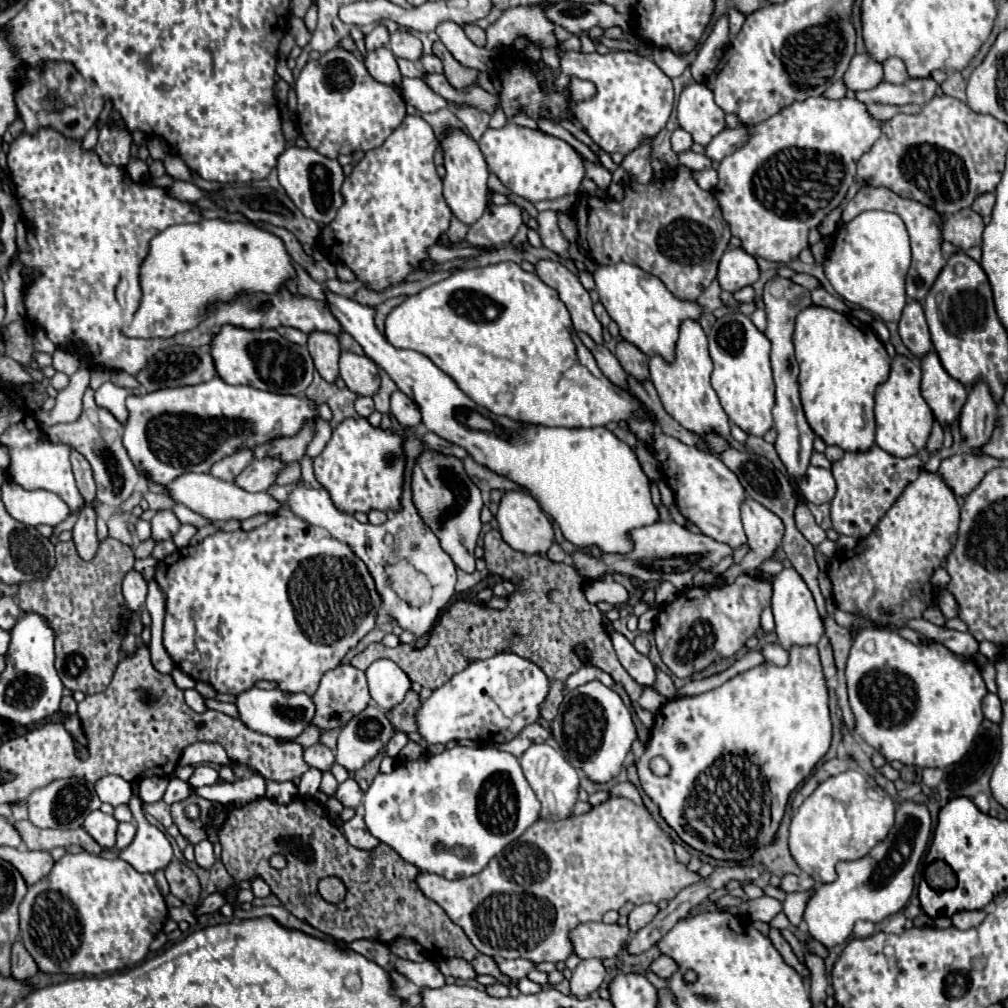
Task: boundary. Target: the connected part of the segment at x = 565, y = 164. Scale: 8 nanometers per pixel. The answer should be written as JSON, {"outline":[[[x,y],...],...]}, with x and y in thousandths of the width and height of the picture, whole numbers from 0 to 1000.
{"outline":[[[500,124],[498,128],[484,128],[474,140],[476,150],[482,156],[486,170],[514,195],[534,201],[548,199],[565,191],[571,191],[579,178],[577,156],[558,138],[544,134],[536,128],[524,128],[518,124]]]}

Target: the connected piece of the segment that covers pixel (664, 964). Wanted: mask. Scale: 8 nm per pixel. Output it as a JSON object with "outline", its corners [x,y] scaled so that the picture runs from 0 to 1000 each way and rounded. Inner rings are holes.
{"outline":[[[657,947],[655,951],[651,951],[651,953],[645,957],[645,961],[647,961],[653,969],[657,969],[657,971],[665,971],[665,969],[673,963],[673,955],[671,955],[667,949]]]}

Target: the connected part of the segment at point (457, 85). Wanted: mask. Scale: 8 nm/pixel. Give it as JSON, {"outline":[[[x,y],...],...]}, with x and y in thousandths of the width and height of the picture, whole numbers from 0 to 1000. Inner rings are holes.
{"outline":[[[433,41],[433,43],[431,43],[431,55],[438,59],[438,63],[440,63],[440,74],[442,74],[444,82],[446,82],[450,88],[458,90],[458,88],[466,86],[466,84],[472,80],[474,70],[458,66],[458,64],[446,55],[446,51],[438,45],[438,41]]]}

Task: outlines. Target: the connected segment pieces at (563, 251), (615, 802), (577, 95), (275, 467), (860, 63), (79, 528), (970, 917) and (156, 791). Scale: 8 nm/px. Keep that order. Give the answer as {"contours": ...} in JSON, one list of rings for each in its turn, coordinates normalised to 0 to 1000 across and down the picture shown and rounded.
{"contours":[[[[538,209],[538,211],[534,213],[534,221],[536,221],[534,231],[536,231],[536,237],[538,237],[538,241],[540,241],[542,247],[550,249],[554,255],[558,255],[558,257],[563,259],[563,257],[565,257],[563,239],[562,239],[562,235],[556,231],[556,227],[554,227],[554,217],[552,217],[552,215],[554,215],[552,209]]],[[[605,789],[599,797],[573,811],[562,811],[558,814],[534,813],[512,834],[488,850],[474,868],[444,874],[431,866],[415,866],[413,876],[425,892],[435,896],[442,908],[458,920],[476,945],[490,951],[554,955],[567,947],[565,924],[575,916],[597,914],[601,904],[613,904],[623,894],[629,898],[663,894],[692,872],[690,866],[685,866],[681,858],[671,852],[665,832],[651,820],[637,799],[621,791]]],[[[567,78],[567,82],[565,82],[565,90],[567,90],[569,100],[579,100],[579,98],[585,98],[585,96],[589,94],[589,84],[583,82],[583,80]]],[[[260,455],[260,457],[250,457],[234,475],[232,479],[242,485],[242,487],[264,487],[274,471],[280,467],[280,459],[276,455]]],[[[853,53],[845,59],[841,70],[837,72],[837,82],[845,90],[865,88],[875,80],[875,63],[867,61],[861,53]]],[[[89,503],[79,505],[77,519],[71,525],[71,533],[75,539],[75,547],[83,557],[89,557],[97,547],[95,535],[95,507]]],[[[952,904],[944,910],[948,922],[964,922],[970,920],[978,912],[978,904]]],[[[147,771],[147,773],[141,773],[139,775],[139,783],[137,783],[137,789],[143,797],[155,797],[163,791],[165,787],[165,779],[167,779],[167,773],[163,771]]]]}

